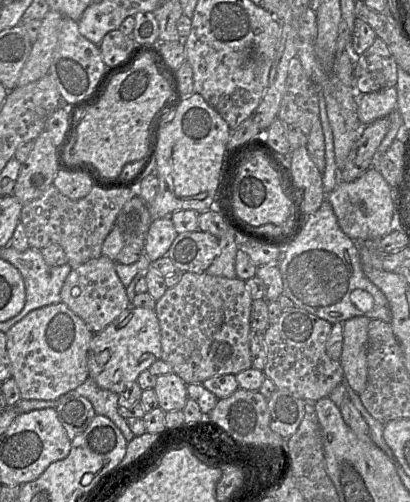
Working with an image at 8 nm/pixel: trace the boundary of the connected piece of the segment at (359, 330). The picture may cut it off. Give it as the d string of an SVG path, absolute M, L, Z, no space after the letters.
M356 316L343 321L343 346L340 364L350 387L361 394L367 385L367 340L371 319Z

